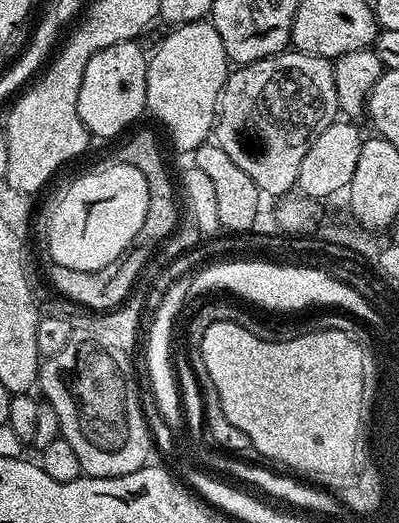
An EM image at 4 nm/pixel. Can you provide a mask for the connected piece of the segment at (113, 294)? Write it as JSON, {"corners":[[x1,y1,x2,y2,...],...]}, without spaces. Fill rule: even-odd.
{"corners":[[138,131,122,148,117,158,121,162,132,165,132,169,140,169,144,173,144,181,148,187,148,213,144,213,144,225,140,225,140,233,128,245,126,252,112,265,95,271,84,269,68,269,64,265,53,265,50,270,50,283,58,295,63,295,70,303,78,307,87,307,87,312,111,312,120,308,126,302,133,289,133,285,142,270,155,258,159,248,174,232,178,223,179,200,176,198,175,180,170,180,166,172,166,163,162,160,162,151,158,148,158,139,150,131]]}

